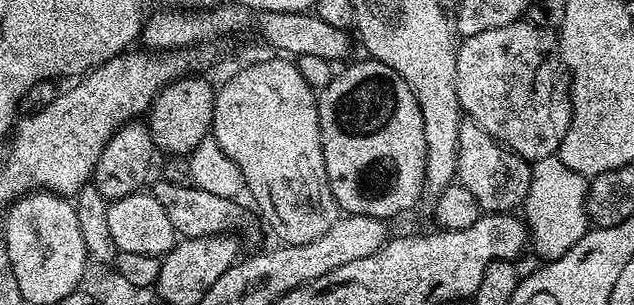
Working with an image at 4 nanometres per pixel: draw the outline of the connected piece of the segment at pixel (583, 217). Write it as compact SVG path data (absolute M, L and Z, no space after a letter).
M557 156L542 158L530 163L531 179L527 200L521 210L525 215L529 231L529 246L533 251L550 260L558 255L569 252L577 240L587 235L589 219L587 217L588 179L582 174L573 172Z

